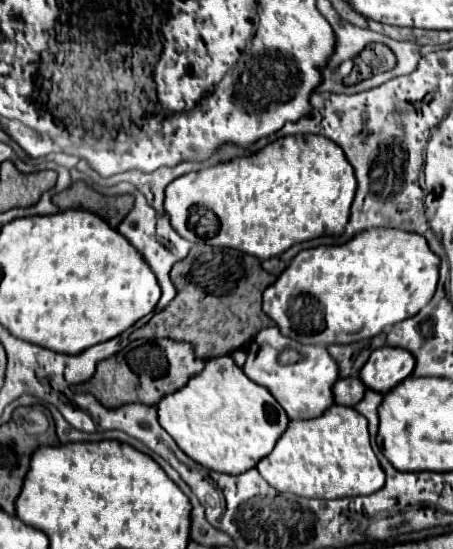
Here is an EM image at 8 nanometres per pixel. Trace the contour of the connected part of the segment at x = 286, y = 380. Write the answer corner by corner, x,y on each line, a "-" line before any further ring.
277,326
263,328
249,344
247,348
247,362
243,366
243,372
257,382
259,386
269,388
269,392
275,396
275,400
283,406
289,420
309,420
315,416
321,416
331,404
333,404
333,384
339,378
337,364
329,356
329,352
323,346
311,346
303,358
295,364
279,364
279,354
287,348
295,348
297,344
283,336

